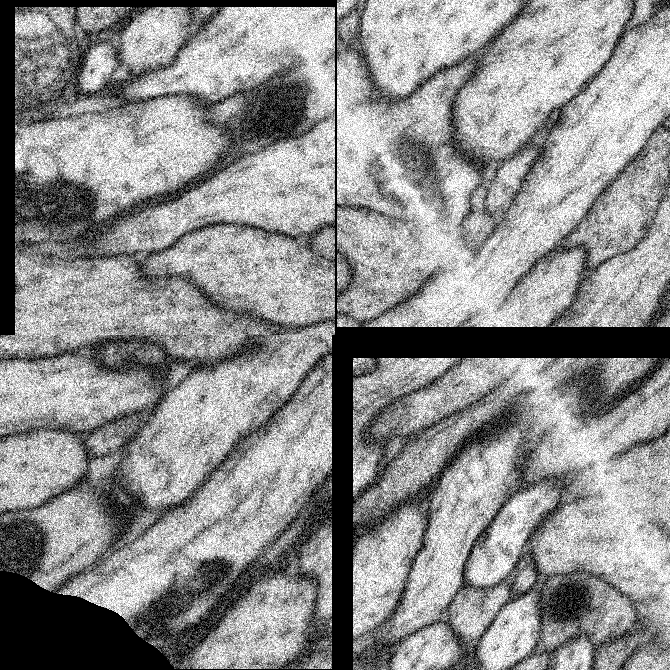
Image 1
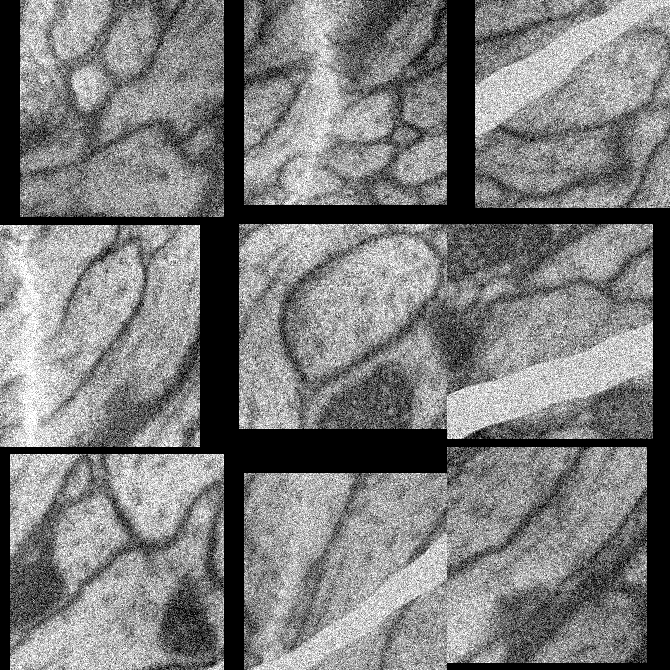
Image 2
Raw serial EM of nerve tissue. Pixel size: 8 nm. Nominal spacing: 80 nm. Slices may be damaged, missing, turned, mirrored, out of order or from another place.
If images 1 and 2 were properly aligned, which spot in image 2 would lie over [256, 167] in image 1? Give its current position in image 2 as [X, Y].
[35, 654]

